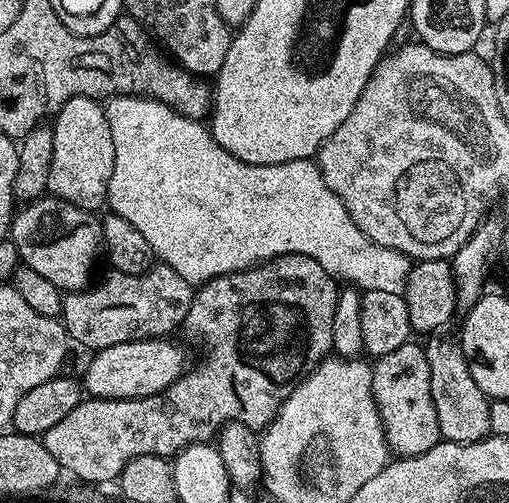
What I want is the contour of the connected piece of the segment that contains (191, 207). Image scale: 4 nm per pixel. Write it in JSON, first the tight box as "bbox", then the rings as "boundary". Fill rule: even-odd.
{"bbox":[106,96,414,293],"boundary":[[[148,96],[111,97],[107,101],[106,111],[110,122],[110,134],[114,138],[114,174],[110,174],[110,182],[108,183],[107,207],[115,215],[121,216],[126,222],[130,222],[130,226],[134,226],[134,230],[138,230],[138,234],[142,234],[142,238],[146,238],[146,242],[152,248],[153,257],[159,263],[170,266],[175,272],[182,274],[182,278],[186,278],[188,284],[199,286],[205,284],[208,280],[218,278],[222,274],[241,272],[247,268],[253,268],[256,264],[265,264],[268,260],[273,260],[279,256],[302,254],[314,258],[314,262],[318,262],[322,266],[322,270],[329,272],[337,281],[347,282],[364,292],[384,290],[403,293],[407,284],[407,276],[414,265],[413,261],[409,256],[398,250],[378,246],[370,237],[358,230],[358,226],[350,218],[350,214],[338,198],[338,194],[334,194],[334,190],[330,190],[330,186],[326,186],[326,182],[320,173],[320,166],[315,159],[295,160],[294,162],[282,162],[281,164],[247,164],[238,158],[234,158],[234,154],[222,150],[222,146],[218,146],[218,142],[212,137],[207,123],[199,120],[187,120],[186,117],[178,114],[170,106],[166,106],[157,100],[151,100]]]}

